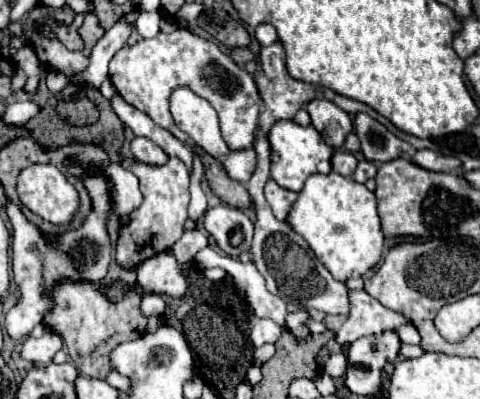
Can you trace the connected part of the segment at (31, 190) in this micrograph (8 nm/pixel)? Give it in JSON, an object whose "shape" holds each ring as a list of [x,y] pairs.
{"shape":[[[30,165],[18,175],[20,203],[34,211],[76,211],[78,191],[66,175],[52,165]]]}

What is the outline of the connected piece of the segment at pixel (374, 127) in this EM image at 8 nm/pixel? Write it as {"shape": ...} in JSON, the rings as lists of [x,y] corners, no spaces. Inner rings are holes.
{"shape":[[[360,113],[354,117],[354,133],[360,137],[362,155],[368,161],[386,163],[396,157],[406,157],[410,145],[390,133],[384,125],[374,121],[370,115]]]}

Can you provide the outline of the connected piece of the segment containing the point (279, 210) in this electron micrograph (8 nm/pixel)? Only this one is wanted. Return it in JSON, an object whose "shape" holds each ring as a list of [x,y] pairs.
{"shape":[[[268,179],[268,181],[266,181],[264,195],[266,195],[268,205],[272,207],[274,217],[276,217],[276,219],[280,219],[280,221],[286,221],[288,209],[292,207],[292,203],[296,201],[296,197],[298,197],[298,195],[296,195],[294,191],[288,191],[288,189],[280,187],[274,179]]]}

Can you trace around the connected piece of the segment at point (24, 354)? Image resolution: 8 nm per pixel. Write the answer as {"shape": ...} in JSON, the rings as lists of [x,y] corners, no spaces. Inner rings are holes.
{"shape":[[[46,331],[40,339],[36,339],[36,337],[24,339],[20,357],[24,361],[32,361],[32,363],[48,363],[48,361],[52,361],[54,353],[60,351],[60,347],[62,347],[62,337],[52,331]]]}

